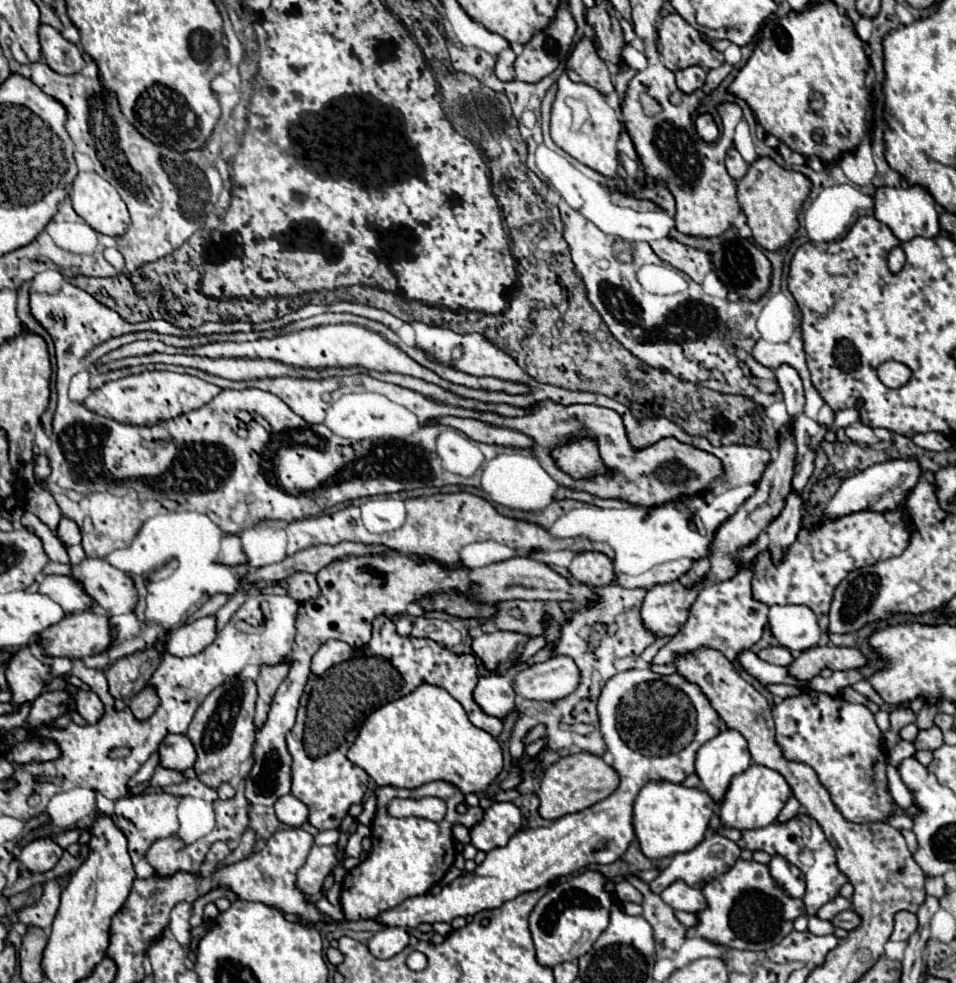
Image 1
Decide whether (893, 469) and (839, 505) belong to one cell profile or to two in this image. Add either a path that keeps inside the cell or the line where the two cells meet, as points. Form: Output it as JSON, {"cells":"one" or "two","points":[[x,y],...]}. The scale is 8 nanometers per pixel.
{"cells":"one","points":[[869,478]]}

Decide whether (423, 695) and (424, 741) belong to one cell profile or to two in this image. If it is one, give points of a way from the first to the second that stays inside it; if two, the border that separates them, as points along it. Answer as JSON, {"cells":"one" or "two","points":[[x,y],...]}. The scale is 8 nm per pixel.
{"cells":"one","points":[[417,706]]}

